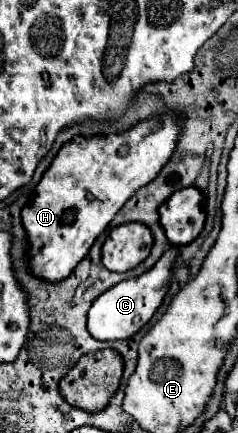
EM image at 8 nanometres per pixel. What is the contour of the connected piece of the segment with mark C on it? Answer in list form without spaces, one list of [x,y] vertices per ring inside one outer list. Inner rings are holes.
[[[170,247],[158,259],[156,267],[148,269],[140,277],[120,281],[118,285],[104,291],[88,311],[88,331],[92,333],[92,337],[98,341],[118,341],[118,339],[130,339],[134,333],[138,333],[152,319],[156,309],[162,305],[162,299],[172,283],[172,269],[176,257],[178,257],[178,247]]]

